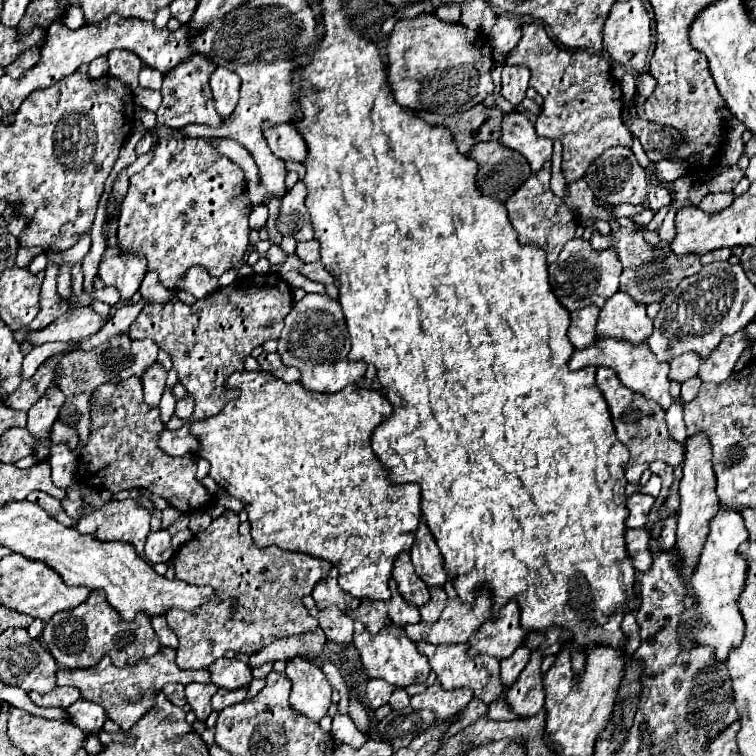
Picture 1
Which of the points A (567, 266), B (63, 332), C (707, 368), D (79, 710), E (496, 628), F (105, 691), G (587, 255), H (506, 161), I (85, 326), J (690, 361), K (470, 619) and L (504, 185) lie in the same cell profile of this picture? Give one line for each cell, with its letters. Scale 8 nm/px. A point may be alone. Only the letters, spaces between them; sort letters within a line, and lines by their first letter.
A G
B I
C
D
E
F
H L
J
K

